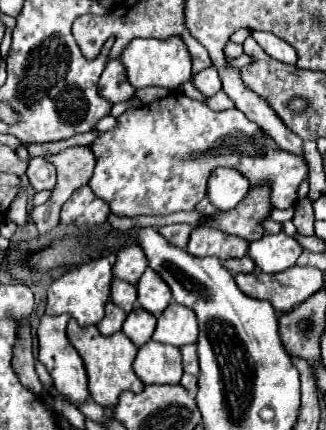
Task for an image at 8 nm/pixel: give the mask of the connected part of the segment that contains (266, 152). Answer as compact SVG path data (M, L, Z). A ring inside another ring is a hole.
M173 92L137 110L127 110L117 120L119 124L113 130L103 132L91 144L97 166L89 186L119 218L195 210L205 198L209 172L219 166L239 170L251 186L267 180L273 188L273 208L289 208L296 204L299 184L309 174L303 156L291 156L277 148L275 140L237 108L215 112L205 102L191 100L181 92Z

